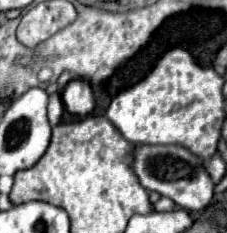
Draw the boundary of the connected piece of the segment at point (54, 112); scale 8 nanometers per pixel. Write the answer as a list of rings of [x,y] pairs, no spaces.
[[[52,94],[50,104],[48,104],[48,120],[52,126],[56,126],[58,120],[61,120],[62,112],[64,112],[64,104],[62,104],[60,94]]]

